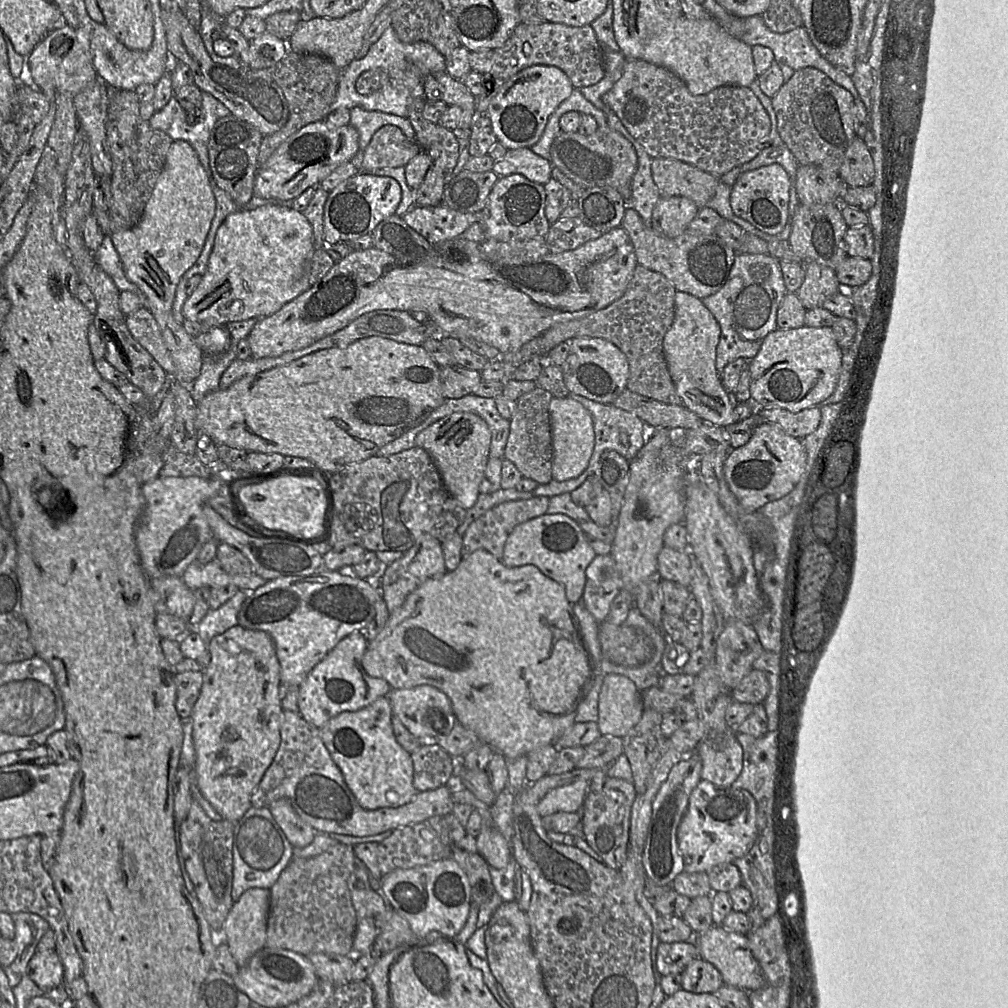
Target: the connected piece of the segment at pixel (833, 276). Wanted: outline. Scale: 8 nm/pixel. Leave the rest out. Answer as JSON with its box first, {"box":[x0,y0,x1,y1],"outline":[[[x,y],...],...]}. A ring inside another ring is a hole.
{"box":[795,263,839,310],"outline":[[[817,263],[803,264],[805,278],[795,295],[806,310],[819,307],[839,289],[836,270]]]}

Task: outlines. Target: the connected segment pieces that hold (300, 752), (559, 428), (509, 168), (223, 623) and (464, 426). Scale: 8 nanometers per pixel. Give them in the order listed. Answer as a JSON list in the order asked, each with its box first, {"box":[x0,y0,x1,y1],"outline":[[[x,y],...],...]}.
[{"box":[251,710,454,848],"outline":[[[283,710],[280,735],[281,743],[277,753],[251,801],[255,808],[269,807],[275,821],[294,848],[309,845],[318,833],[373,836],[422,823],[433,816],[452,814],[454,800],[447,785],[419,792],[410,803],[397,808],[364,809],[332,760],[320,736],[319,727],[308,723],[299,713]]]},{"box":[549,397,595,481],"outline":[[[571,397],[553,398],[549,406],[553,461],[552,477],[556,481],[566,481],[580,476],[587,469],[595,443],[593,420],[589,411]]]},{"box":[492,147,553,185],"outline":[[[523,147],[508,150],[495,162],[492,170],[500,177],[518,173],[544,185],[552,178],[553,167],[551,161],[539,156],[530,147]]]},{"box":[191,590,246,643],"outline":[[[239,590],[233,597],[214,610],[209,610],[191,631],[197,633],[206,643],[214,636],[238,625],[238,612],[246,599],[246,591]]]},{"box":[414,412,491,510],"outline":[[[462,412],[446,416],[420,432],[414,447],[428,453],[447,491],[468,510],[479,497],[479,487],[490,459],[490,445],[491,432],[487,423],[476,414]]]}]

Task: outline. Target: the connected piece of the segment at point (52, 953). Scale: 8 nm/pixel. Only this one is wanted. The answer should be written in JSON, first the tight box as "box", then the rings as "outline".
{"box":[25,949,64,994],"outline":[[[55,949],[36,952],[25,975],[45,994],[57,991],[64,981],[64,968]]]}

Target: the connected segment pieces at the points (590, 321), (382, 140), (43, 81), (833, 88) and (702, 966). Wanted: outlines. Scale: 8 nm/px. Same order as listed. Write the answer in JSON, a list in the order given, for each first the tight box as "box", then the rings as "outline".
[{"box":[539,265,682,405],"outline":[[[637,265],[628,287],[622,297],[607,307],[583,318],[570,320],[555,325],[539,337],[539,354],[547,355],[560,343],[578,337],[602,338],[615,344],[627,357],[629,363],[629,379],[626,390],[671,405],[681,405],[682,400],[677,393],[674,381],[663,350],[664,336],[671,327],[675,316],[674,286],[660,273]]]},{"box":[363,125,423,171],"outline":[[[385,125],[373,135],[364,152],[363,170],[371,171],[381,168],[406,166],[423,148],[408,138],[403,131],[394,125]]]},{"box":[26,25,97,95],"outline":[[[68,25],[45,33],[26,57],[34,85],[40,90],[54,89],[57,93],[72,95],[85,89],[97,79],[93,55],[87,33]]]},{"box":[771,67,856,173],"outline":[[[805,67],[795,70],[771,101],[779,137],[797,163],[839,173],[845,152],[856,136],[852,94],[821,70]]]},{"box":[680,957,724,994],"outline":[[[699,957],[686,966],[680,977],[681,989],[695,994],[713,994],[724,984],[715,966]]]}]

